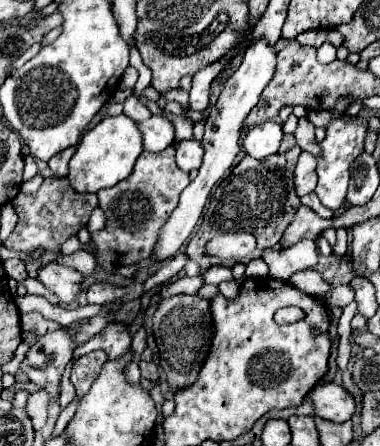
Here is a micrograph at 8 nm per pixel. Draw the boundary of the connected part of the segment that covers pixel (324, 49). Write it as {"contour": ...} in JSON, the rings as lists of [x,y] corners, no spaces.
{"contour":[[[324,42],[317,48],[317,58],[322,64],[329,64],[336,59],[337,48],[330,42]]]}

